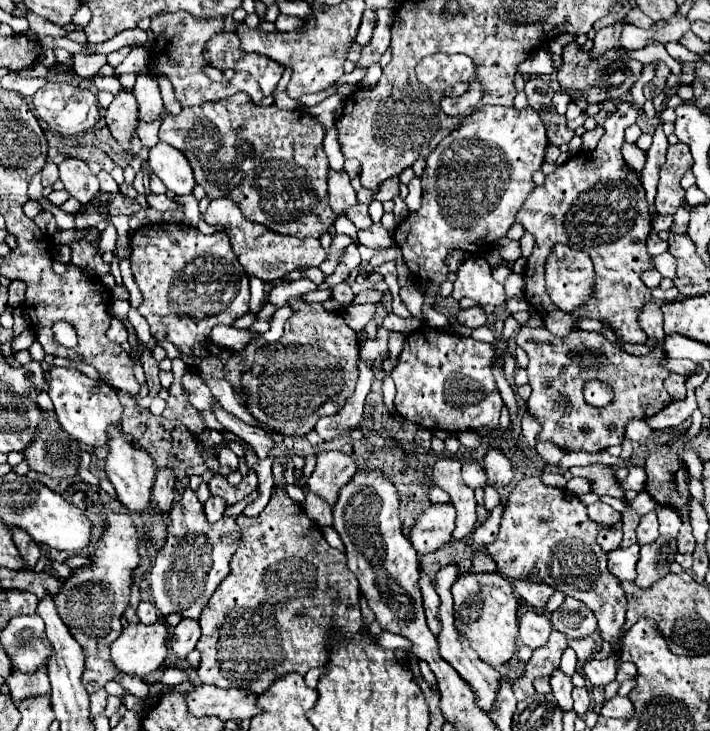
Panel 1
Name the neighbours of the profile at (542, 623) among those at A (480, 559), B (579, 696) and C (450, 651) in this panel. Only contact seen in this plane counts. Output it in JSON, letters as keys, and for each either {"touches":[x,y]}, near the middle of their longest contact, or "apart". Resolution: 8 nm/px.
{"A":"apart","B":"apart","C":"apart"}

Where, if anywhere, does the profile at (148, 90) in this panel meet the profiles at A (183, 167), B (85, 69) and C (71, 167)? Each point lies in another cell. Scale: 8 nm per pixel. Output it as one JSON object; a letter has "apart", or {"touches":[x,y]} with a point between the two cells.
{"A":"apart","B":"apart","C":"apart"}

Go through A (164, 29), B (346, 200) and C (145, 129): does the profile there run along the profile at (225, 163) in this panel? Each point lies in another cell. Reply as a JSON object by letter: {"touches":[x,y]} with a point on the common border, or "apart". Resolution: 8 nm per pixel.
{"A":{"touches":[230,95]},"B":{"touches":[327,195]},"C":{"touches":[160,125]}}

